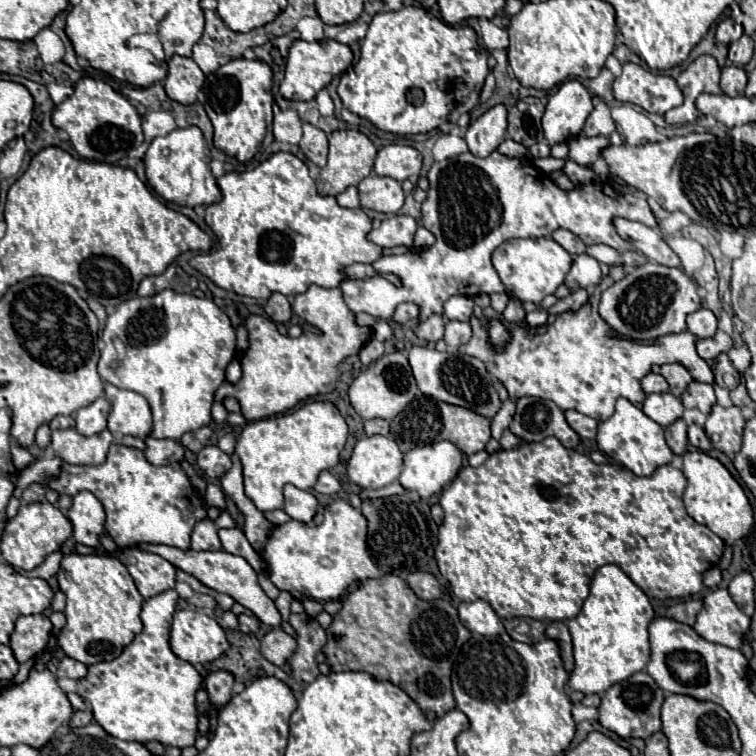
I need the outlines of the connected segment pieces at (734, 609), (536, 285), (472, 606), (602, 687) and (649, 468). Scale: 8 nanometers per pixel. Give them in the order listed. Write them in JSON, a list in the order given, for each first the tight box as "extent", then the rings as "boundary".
[{"extent":[694,588,750,648],"boundary":[[[716,588],[704,596],[704,606],[696,616],[694,630],[708,642],[730,648],[742,646],[742,634],[750,626],[746,616],[732,600],[726,588]]]},{"extent":[492,238,572,302],"boundary":[[[514,238],[502,242],[492,254],[494,270],[498,272],[506,294],[522,302],[542,302],[544,296],[554,294],[556,288],[564,282],[566,272],[572,266],[570,254],[550,238]]]},{"extent":[458,600,504,636],"boundary":[[[476,600],[476,602],[462,602],[458,606],[458,614],[464,626],[468,626],[468,630],[478,632],[482,636],[496,636],[496,634],[504,634],[504,624],[498,618],[498,614],[492,610],[492,606],[484,600]]]},{"extent":[568,566,654,694],"boundary":[[[600,566],[592,578],[590,596],[584,600],[582,610],[576,618],[568,620],[576,660],[576,668],[568,684],[584,694],[602,694],[612,684],[644,670],[650,660],[648,624],[652,618],[654,608],[644,590],[638,588],[620,566]]]},{"extent":[596,398,674,476],"boundary":[[[618,398],[616,412],[608,420],[600,422],[596,442],[600,452],[624,464],[636,476],[652,476],[658,466],[670,464],[674,458],[674,452],[670,452],[670,446],[666,444],[664,428],[658,422],[650,420],[640,408],[630,404],[626,398]]]}]

